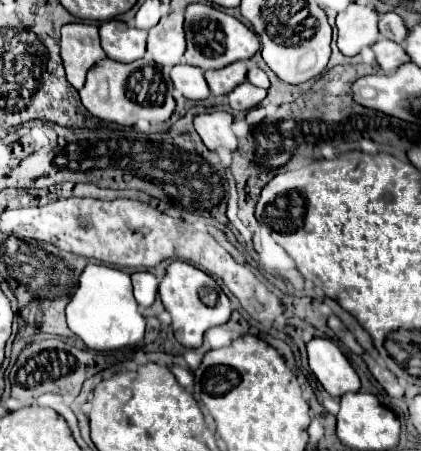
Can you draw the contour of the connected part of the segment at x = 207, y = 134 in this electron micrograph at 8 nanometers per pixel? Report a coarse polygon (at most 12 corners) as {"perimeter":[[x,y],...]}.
{"perimeter":[[227,111],[201,113],[195,131],[215,151],[237,147]]}

